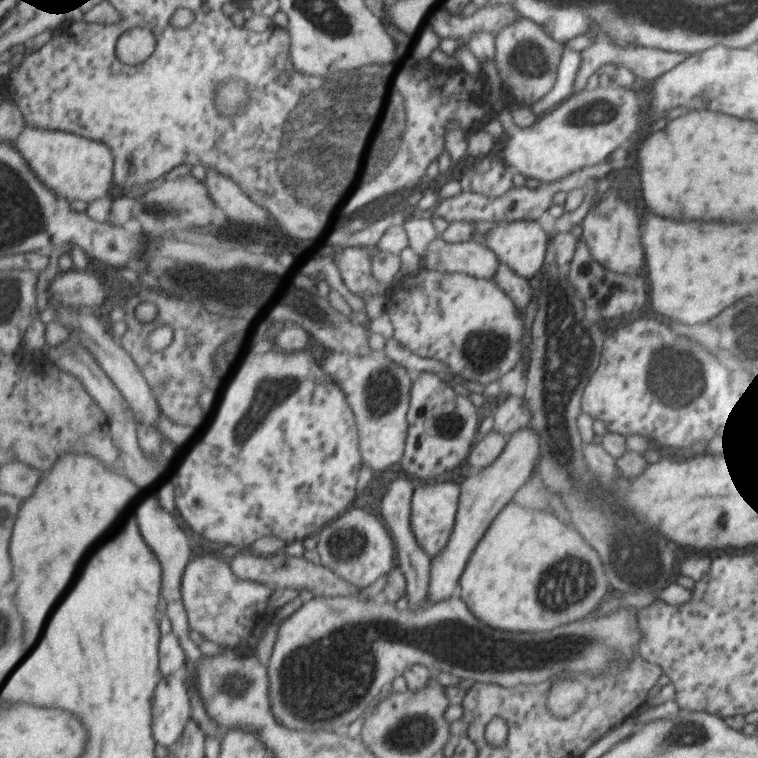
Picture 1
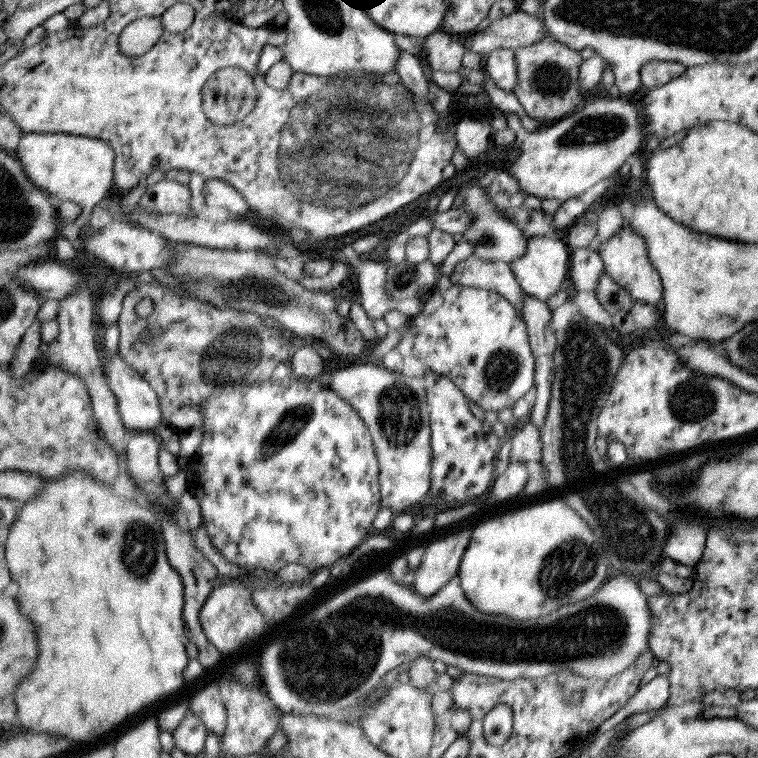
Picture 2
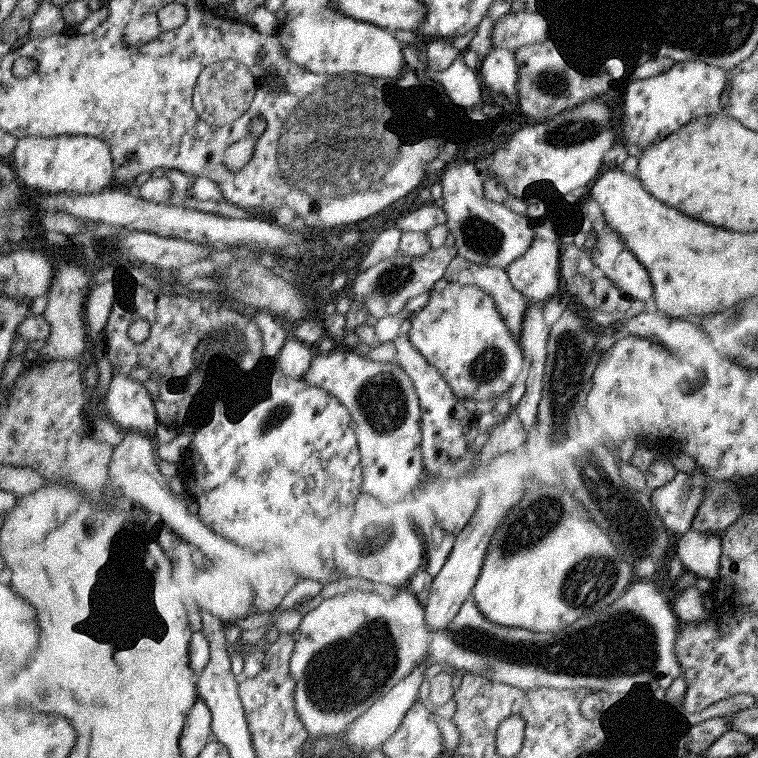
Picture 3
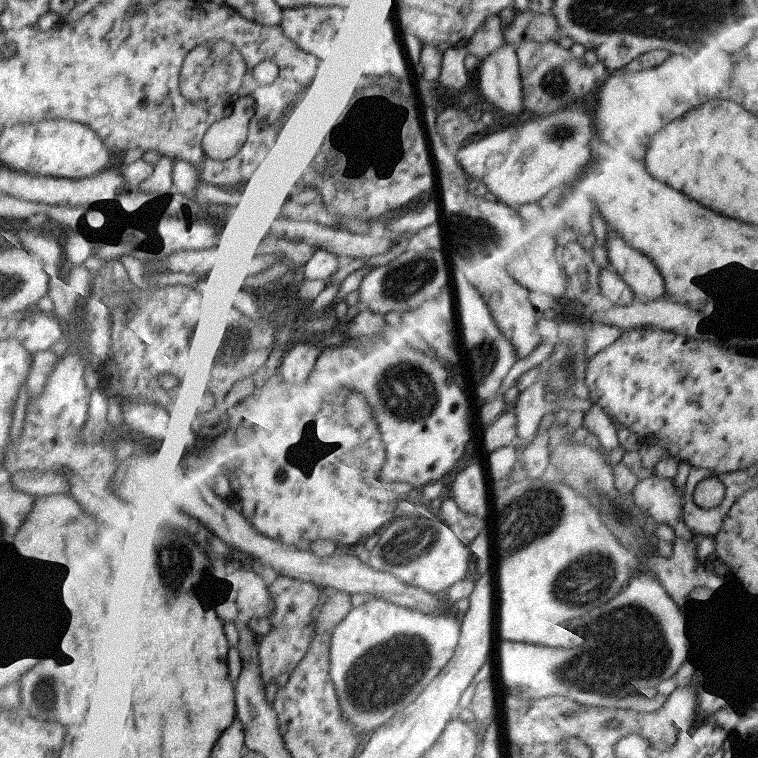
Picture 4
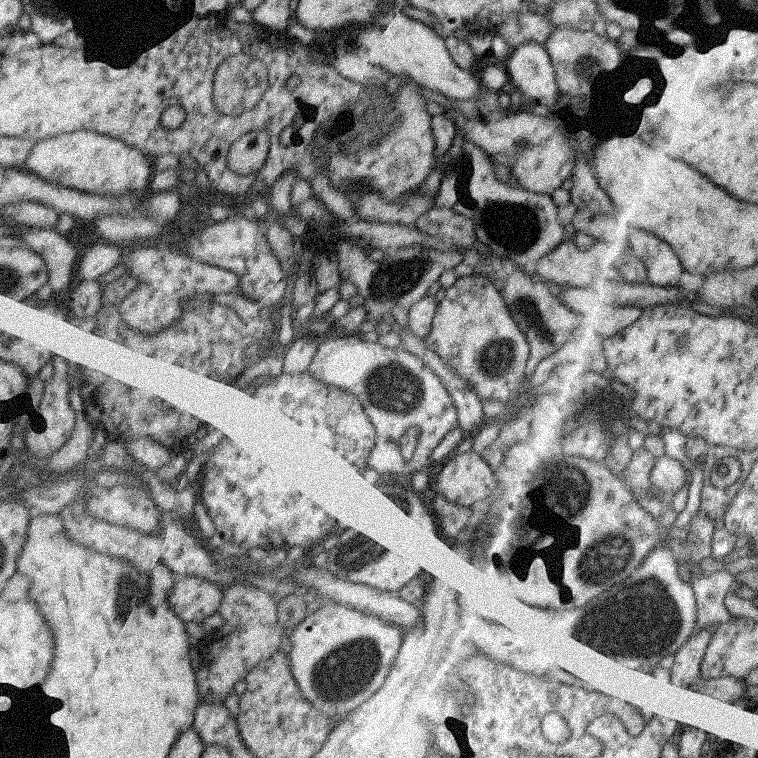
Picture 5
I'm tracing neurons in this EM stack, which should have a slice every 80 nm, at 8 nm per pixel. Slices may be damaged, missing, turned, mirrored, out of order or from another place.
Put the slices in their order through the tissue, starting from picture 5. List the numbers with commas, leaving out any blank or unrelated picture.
5, 4, 3, 2, 1

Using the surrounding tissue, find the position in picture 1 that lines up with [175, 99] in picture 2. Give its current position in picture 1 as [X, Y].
[181, 100]

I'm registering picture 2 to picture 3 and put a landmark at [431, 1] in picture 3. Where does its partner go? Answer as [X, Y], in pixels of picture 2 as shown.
[440, 2]

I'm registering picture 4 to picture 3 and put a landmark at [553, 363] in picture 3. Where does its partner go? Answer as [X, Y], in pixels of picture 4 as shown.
[551, 354]

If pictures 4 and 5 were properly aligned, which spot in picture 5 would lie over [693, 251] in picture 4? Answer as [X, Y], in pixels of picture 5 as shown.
[705, 231]

